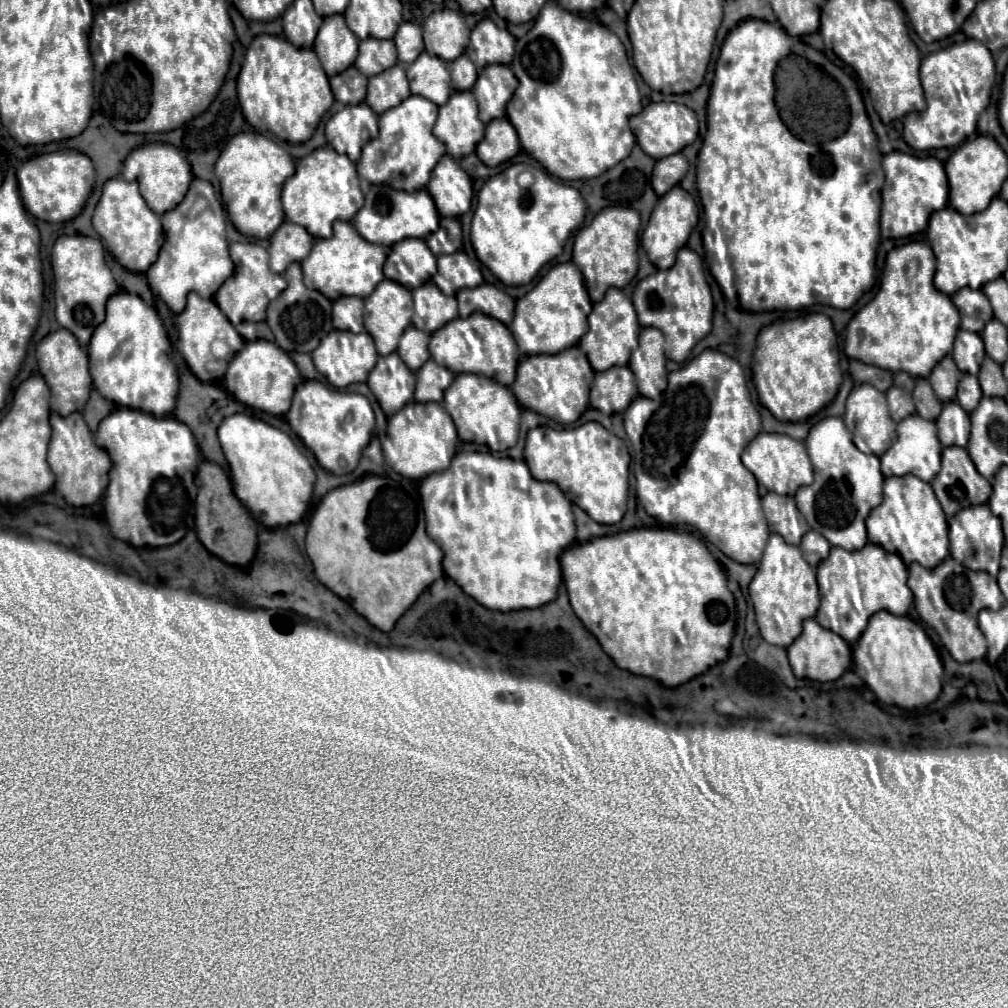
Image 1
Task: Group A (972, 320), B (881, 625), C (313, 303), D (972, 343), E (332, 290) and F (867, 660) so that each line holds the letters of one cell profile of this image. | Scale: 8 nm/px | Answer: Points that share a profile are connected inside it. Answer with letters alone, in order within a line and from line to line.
A
B F
C
D
E

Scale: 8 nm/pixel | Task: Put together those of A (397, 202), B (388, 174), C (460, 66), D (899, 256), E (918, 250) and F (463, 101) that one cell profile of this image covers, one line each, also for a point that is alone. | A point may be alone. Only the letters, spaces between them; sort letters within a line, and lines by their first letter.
A
B
C
D E
F

